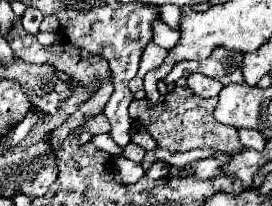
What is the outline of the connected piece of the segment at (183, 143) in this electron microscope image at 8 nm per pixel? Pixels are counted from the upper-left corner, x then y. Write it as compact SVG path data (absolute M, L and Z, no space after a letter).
M176 86L172 92L166 94L162 104L156 104L148 108L148 100L134 100L130 104L130 116L140 118L152 138L158 142L160 148L178 152L178 150L194 150L194 148L206 148L212 144L212 148L228 152L228 154L238 154L242 152L242 144L238 140L238 130L234 126L226 126L214 120L212 112L216 108L216 98L200 98L194 96L188 86Z

